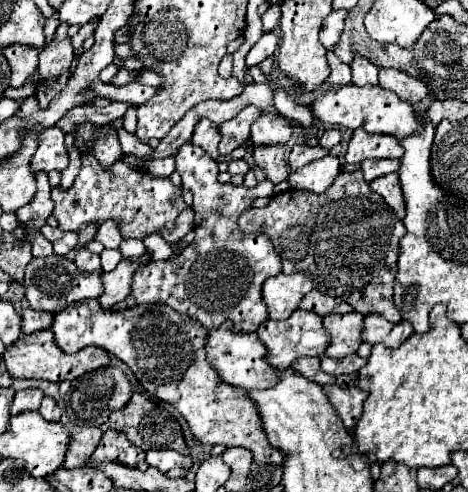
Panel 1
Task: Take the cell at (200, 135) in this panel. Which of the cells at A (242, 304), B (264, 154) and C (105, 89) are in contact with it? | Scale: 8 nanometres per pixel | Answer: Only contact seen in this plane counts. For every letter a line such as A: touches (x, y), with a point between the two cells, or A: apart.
A: touches (203, 150)
B: apart
C: apart

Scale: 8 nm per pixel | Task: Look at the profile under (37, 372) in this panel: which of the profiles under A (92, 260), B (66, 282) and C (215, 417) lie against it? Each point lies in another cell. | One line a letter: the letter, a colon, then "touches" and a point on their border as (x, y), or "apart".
A: apart
B: apart
C: touches (78, 350)

